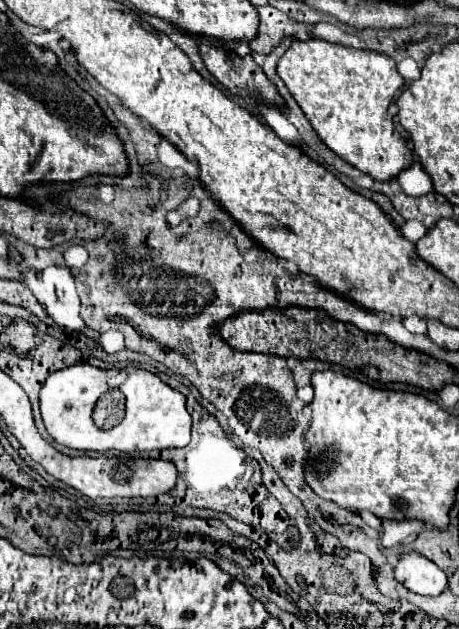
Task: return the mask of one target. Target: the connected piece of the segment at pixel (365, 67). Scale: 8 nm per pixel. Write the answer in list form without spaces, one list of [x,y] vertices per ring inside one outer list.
[[[317,37],[307,41],[295,39],[279,59],[277,75],[303,109],[321,141],[341,159],[379,181],[397,177],[399,171],[411,165],[411,151],[387,111],[405,83],[391,57]]]

